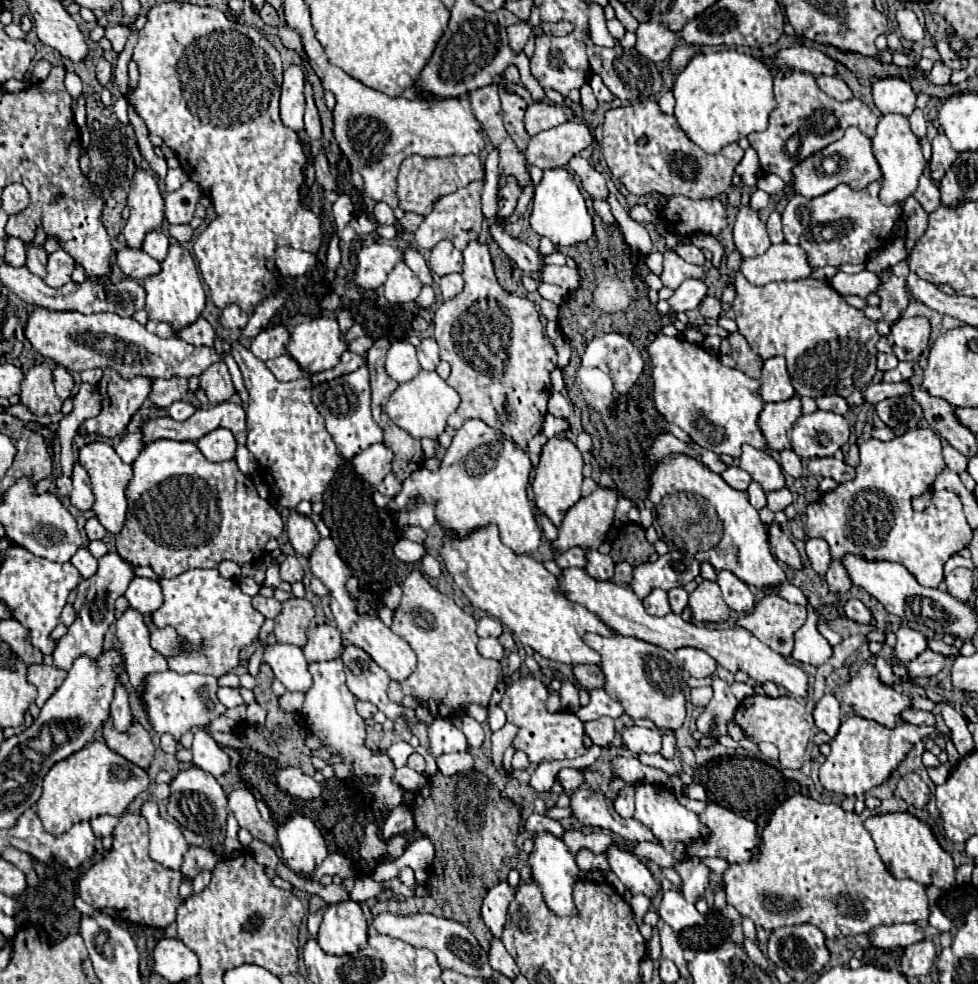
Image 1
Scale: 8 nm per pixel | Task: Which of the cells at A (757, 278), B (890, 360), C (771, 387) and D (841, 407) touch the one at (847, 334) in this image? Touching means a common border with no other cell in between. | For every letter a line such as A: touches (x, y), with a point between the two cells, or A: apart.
A: touches (766, 283)
B: touches (876, 360)
C: touches (786, 368)
D: touches (831, 394)

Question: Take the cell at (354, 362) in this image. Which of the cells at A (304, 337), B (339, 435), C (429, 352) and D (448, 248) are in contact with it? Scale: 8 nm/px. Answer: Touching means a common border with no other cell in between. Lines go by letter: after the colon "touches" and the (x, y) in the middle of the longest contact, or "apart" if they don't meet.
A: touches (330, 367)
B: touches (339, 376)
C: apart
D: apart

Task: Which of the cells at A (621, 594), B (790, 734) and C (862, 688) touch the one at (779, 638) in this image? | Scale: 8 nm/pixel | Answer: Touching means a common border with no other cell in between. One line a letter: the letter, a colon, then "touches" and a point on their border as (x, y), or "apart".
A: touches (763, 642)
B: apart
C: apart

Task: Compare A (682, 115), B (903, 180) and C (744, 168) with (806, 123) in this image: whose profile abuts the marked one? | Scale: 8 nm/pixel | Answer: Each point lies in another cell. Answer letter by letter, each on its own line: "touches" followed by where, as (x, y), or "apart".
A: touches (771, 112)
B: touches (876, 127)
C: touches (758, 158)

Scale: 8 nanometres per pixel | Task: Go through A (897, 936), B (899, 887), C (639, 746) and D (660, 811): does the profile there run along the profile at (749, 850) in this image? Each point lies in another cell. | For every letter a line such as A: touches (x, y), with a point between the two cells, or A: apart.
A: apart
B: touches (754, 855)
C: apart
D: touches (698, 837)

